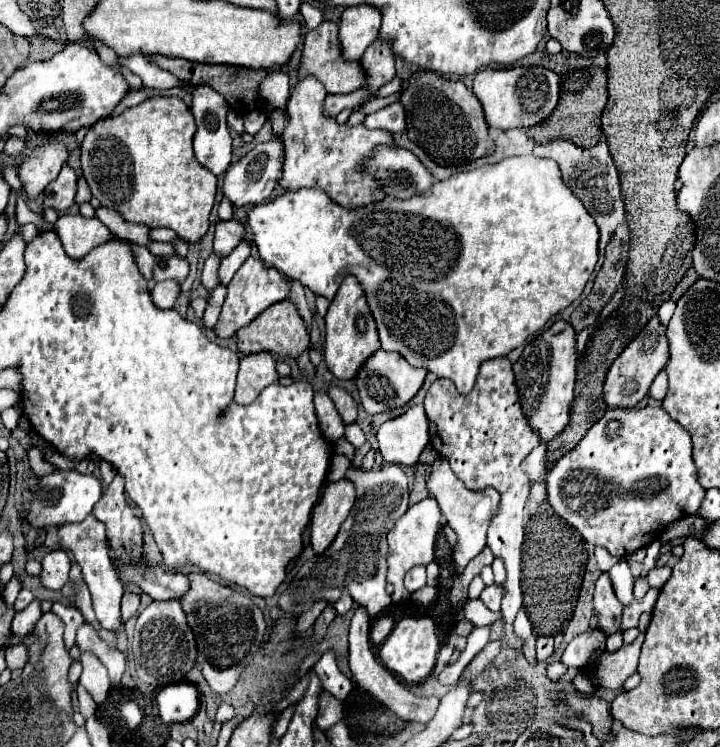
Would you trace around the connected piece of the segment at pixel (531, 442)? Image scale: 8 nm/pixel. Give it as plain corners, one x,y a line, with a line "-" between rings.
506,357
488,359
480,367
478,381
468,395
460,395
450,379
438,379
432,383
426,401
426,415
430,419
430,443
440,457
444,457
456,477
472,491
494,487
500,493
500,505
488,527
486,545
504,561
506,583
502,599
504,617
504,641
510,649
522,655
522,639
514,633
514,617
522,609
520,589
520,555
524,543
524,503
530,493
530,479
522,469
522,461
542,441
522,411
518,387
512,371
512,363

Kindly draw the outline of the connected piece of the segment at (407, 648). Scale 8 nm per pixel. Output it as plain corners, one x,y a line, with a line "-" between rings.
404,617
396,623
388,639
380,645
380,661
384,667
408,685
418,685
428,679
436,665
440,643
436,641
436,627
430,617

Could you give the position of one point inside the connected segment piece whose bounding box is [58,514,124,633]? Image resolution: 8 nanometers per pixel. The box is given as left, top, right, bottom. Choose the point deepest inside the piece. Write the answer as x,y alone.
84,540

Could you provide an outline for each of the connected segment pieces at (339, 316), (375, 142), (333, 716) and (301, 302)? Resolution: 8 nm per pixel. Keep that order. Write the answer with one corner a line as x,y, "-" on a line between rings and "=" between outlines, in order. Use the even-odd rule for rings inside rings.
350,275
340,285
340,289
326,313
326,339
324,341
326,341
324,343
324,359
328,363
328,369
338,379
356,379
358,371
368,361
368,357
380,349
376,323
368,309
366,297
362,295
362,287
=
306,77
296,83
292,97
286,107
286,127
282,131
284,139
284,169
280,185
286,191
298,191
302,187
322,187
332,201
350,209
362,207
386,197
380,181
374,175
362,173
362,163
368,161
376,147
396,147
390,131
368,129
362,123
350,127
348,123
338,125
334,117
324,115
324,97
326,91
322,83
314,77
=
324,691
320,695
319,711
316,725
319,729
328,729
332,725
342,720
345,711
342,702
338,701
333,695
=
290,279
290,283
292,283
292,285
290,285
288,299
298,305
298,311
302,313
302,319
304,319
306,325
310,327
312,315
310,315
310,309
308,309
308,305
306,305
306,299
304,299
304,287
302,287
302,283
296,283
296,281
292,281
292,279

